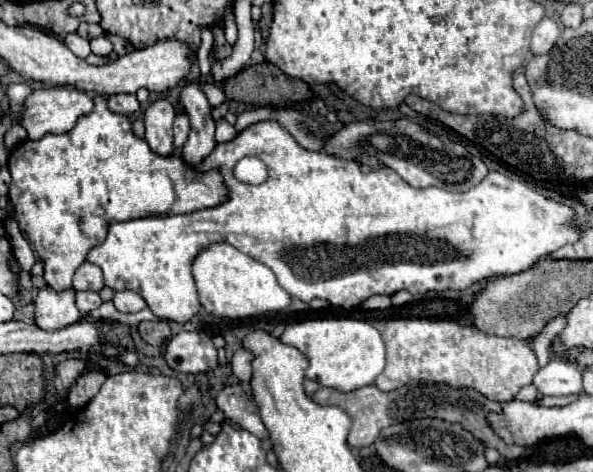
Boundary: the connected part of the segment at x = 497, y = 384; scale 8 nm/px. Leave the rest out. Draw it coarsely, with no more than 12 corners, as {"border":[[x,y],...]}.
{"border":[[389,320],[385,392],[413,380],[509,402],[539,370],[529,340]]}

